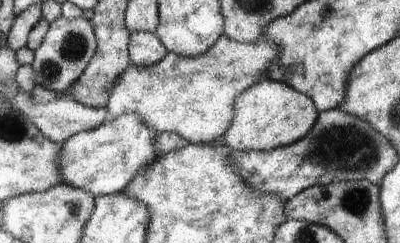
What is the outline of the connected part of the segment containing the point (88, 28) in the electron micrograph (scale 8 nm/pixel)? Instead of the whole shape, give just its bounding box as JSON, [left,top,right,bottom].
[31,16,97,95]

